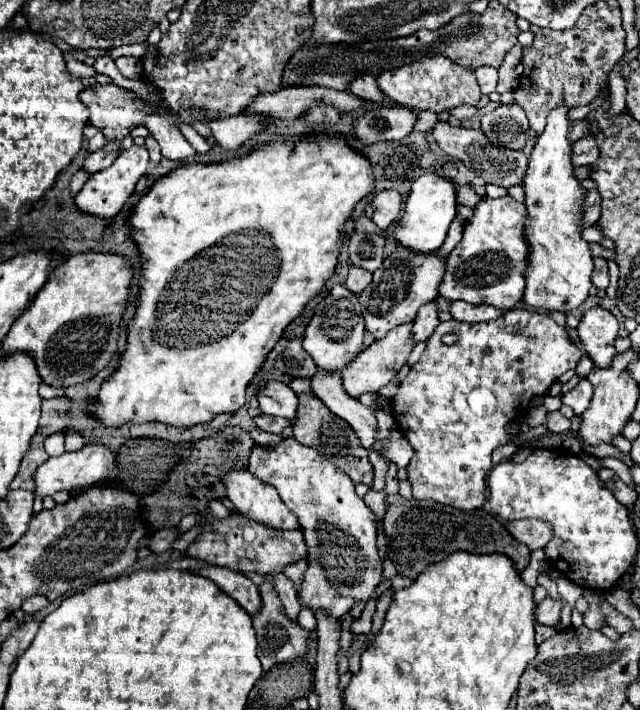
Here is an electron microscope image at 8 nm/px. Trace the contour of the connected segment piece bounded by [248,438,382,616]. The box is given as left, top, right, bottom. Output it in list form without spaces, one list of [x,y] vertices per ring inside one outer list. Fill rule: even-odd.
[[[282,438],[276,446],[254,446],[248,470],[278,490],[302,526],[308,544],[308,570],[298,590],[300,604],[342,616],[350,610],[350,602],[368,602],[382,582],[382,562],[376,550],[374,514],[354,492],[350,476],[322,458],[318,450],[302,446],[294,438]]]

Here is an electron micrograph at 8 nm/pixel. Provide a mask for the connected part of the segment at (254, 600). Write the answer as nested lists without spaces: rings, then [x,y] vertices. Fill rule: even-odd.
[[[208,566],[204,570],[190,570],[198,576],[204,576],[204,578],[210,578],[212,582],[216,582],[216,586],[228,594],[232,600],[236,600],[246,612],[254,614],[258,608],[260,608],[260,594],[258,594],[258,588],[256,584],[246,578],[244,574],[238,574],[230,568],[218,568],[218,566]]]

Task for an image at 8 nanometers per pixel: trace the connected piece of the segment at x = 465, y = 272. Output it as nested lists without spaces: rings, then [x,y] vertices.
[[[502,196],[496,200],[482,198],[482,202],[474,206],[474,214],[464,222],[464,236],[460,244],[446,258],[444,278],[438,288],[440,296],[448,298],[450,302],[464,300],[470,304],[488,304],[500,310],[512,310],[522,300],[524,294],[524,270],[526,270],[528,246],[526,240],[522,238],[522,222],[526,222],[526,208],[522,202],[516,202],[510,196]]]

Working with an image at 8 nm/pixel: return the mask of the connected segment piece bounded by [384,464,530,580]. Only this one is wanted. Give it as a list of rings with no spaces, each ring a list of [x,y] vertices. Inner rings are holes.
[[[390,464],[386,474],[386,518],[384,518],[384,532],[386,532],[386,550],[388,558],[394,562],[396,572],[404,578],[416,580],[428,566],[442,562],[448,554],[464,550],[470,554],[494,554],[500,552],[508,556],[516,570],[522,572],[530,562],[530,550],[520,542],[514,542],[506,530],[502,530],[500,518],[486,514],[482,510],[458,510],[446,504],[438,504],[434,500],[404,500],[398,494],[398,468]]]

